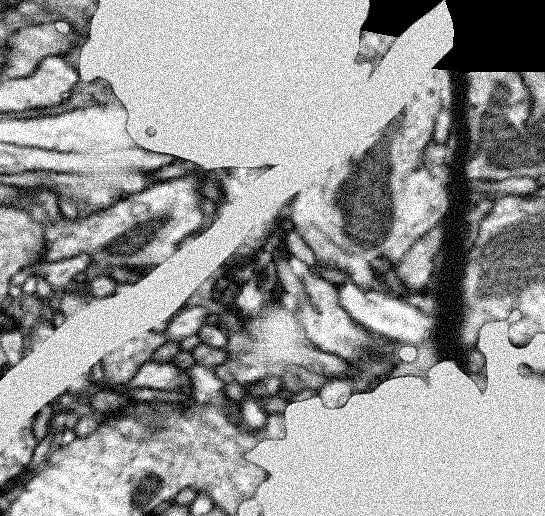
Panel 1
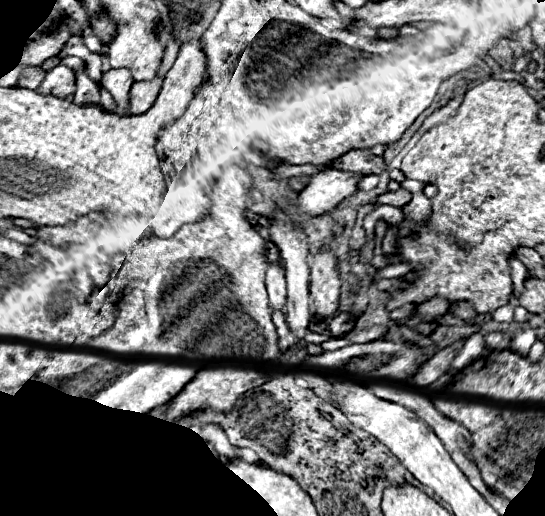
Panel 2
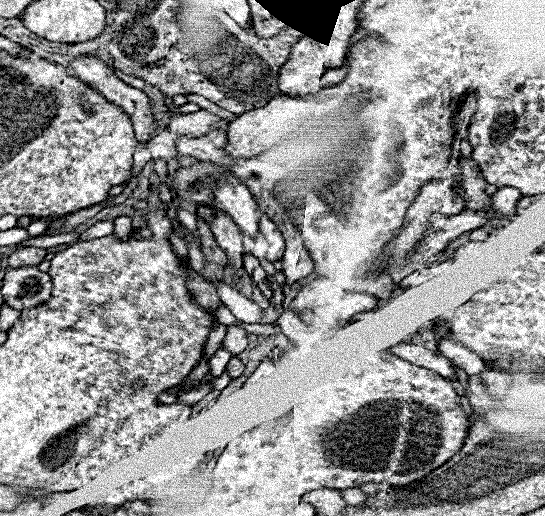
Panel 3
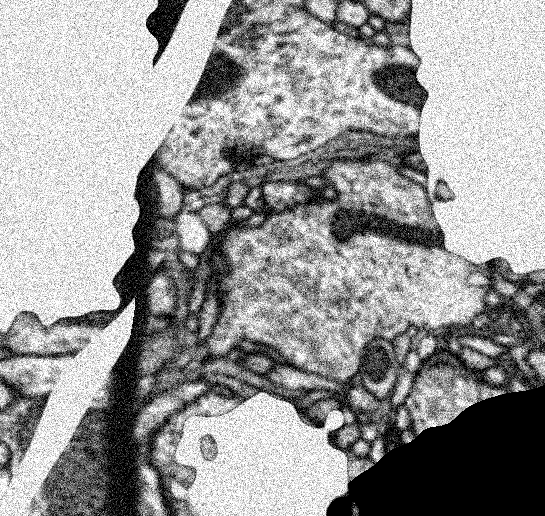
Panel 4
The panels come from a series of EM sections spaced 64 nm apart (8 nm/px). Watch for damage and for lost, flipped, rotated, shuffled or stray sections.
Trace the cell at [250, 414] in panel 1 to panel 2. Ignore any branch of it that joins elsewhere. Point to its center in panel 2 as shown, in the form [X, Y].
[419, 207]

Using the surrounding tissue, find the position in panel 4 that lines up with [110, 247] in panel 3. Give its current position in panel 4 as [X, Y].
[297, 355]

